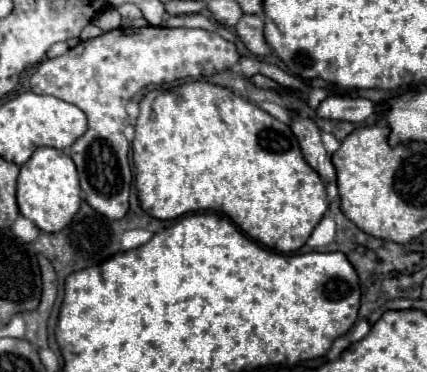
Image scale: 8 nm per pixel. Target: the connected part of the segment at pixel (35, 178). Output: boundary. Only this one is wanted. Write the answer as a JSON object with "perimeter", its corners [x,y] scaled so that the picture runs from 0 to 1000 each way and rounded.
{"perimeter":[[[89,398],[47,452],[37,538],[47,575],[75,591],[98,624],[141,624],[173,586],[192,548],[183,462],[164,419],[131,398]]]}

